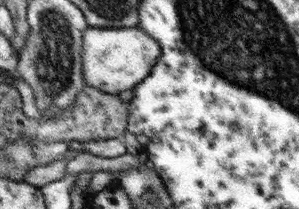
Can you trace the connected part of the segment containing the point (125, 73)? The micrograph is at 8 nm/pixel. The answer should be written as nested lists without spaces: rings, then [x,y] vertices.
[[[92,28],[84,34],[83,70],[85,85],[109,94],[118,94],[133,89],[150,75],[161,57],[161,45],[156,38],[145,31],[134,28],[103,29]]]

